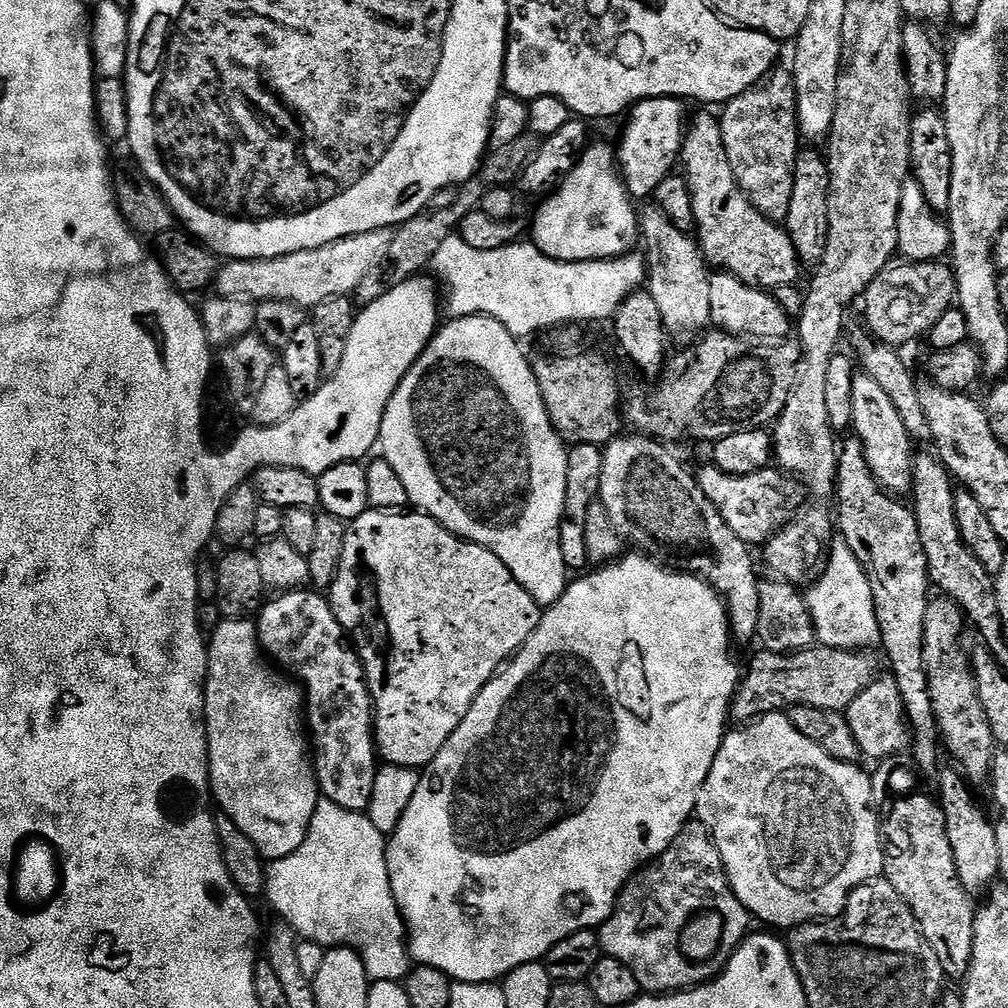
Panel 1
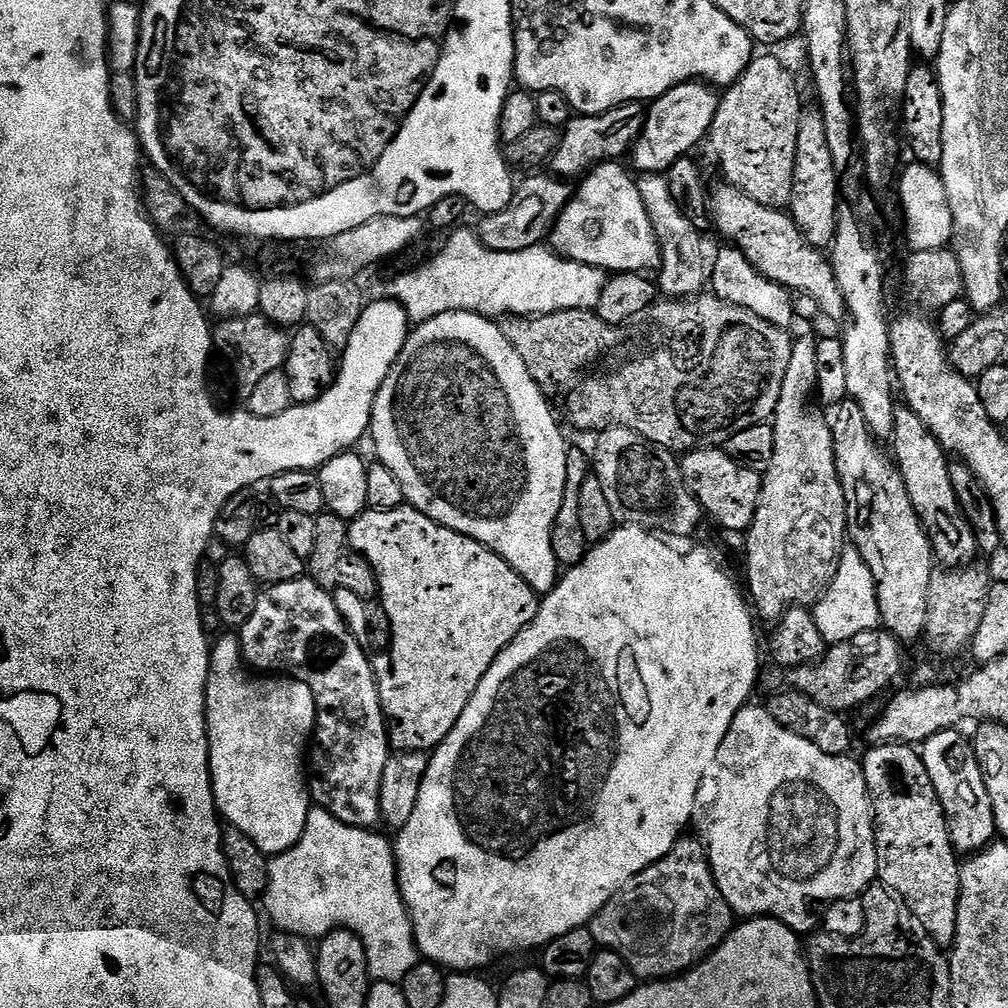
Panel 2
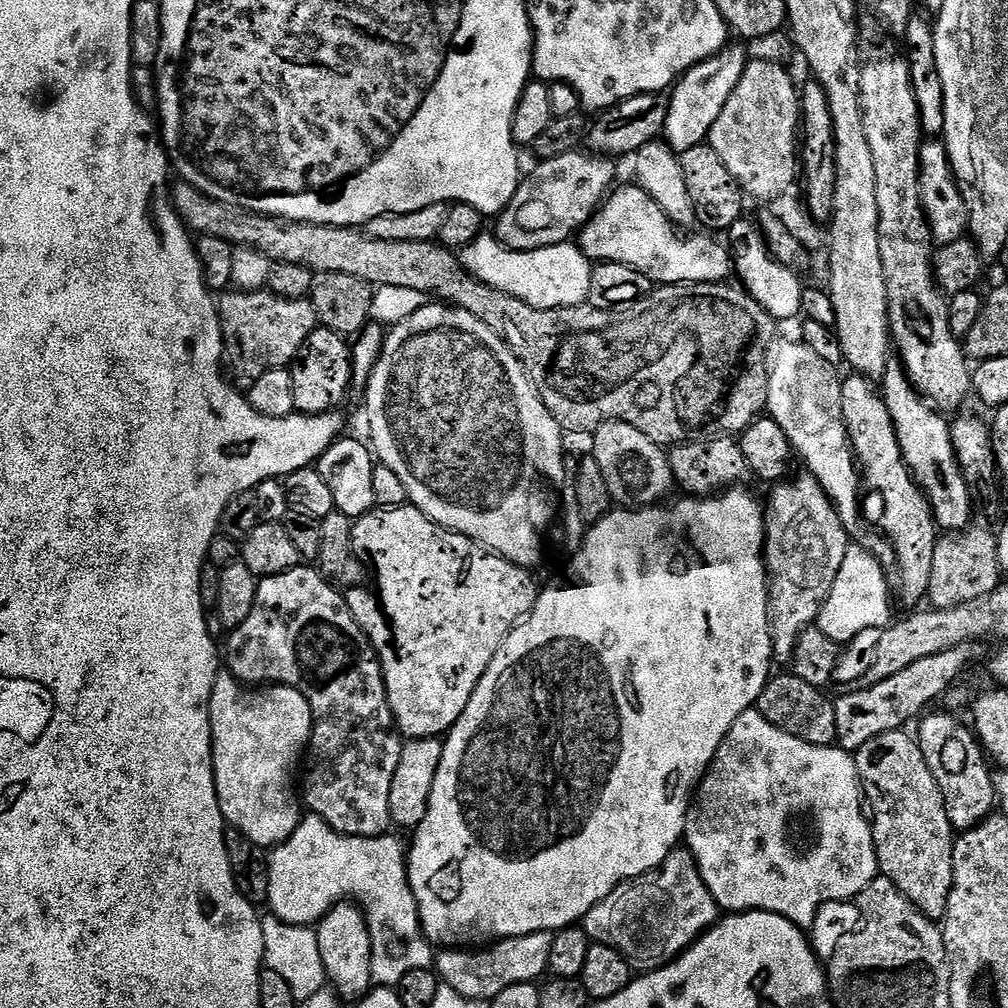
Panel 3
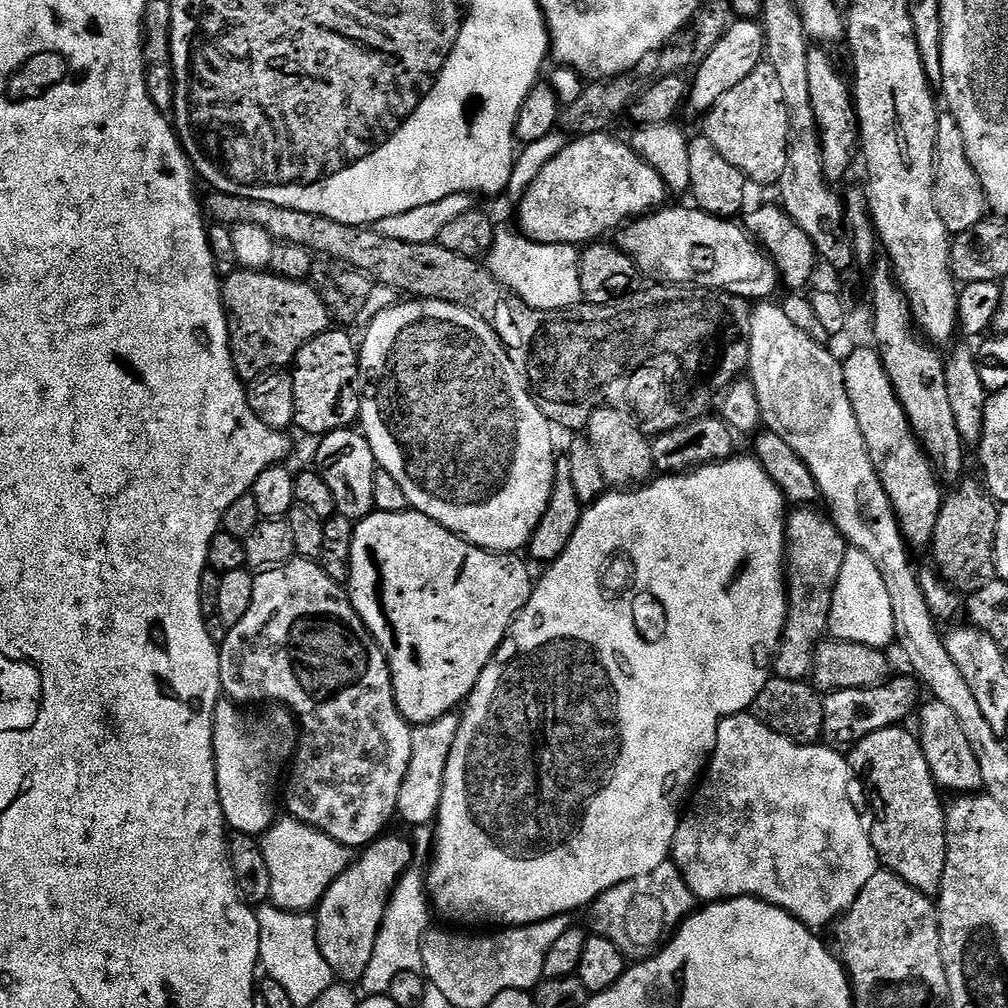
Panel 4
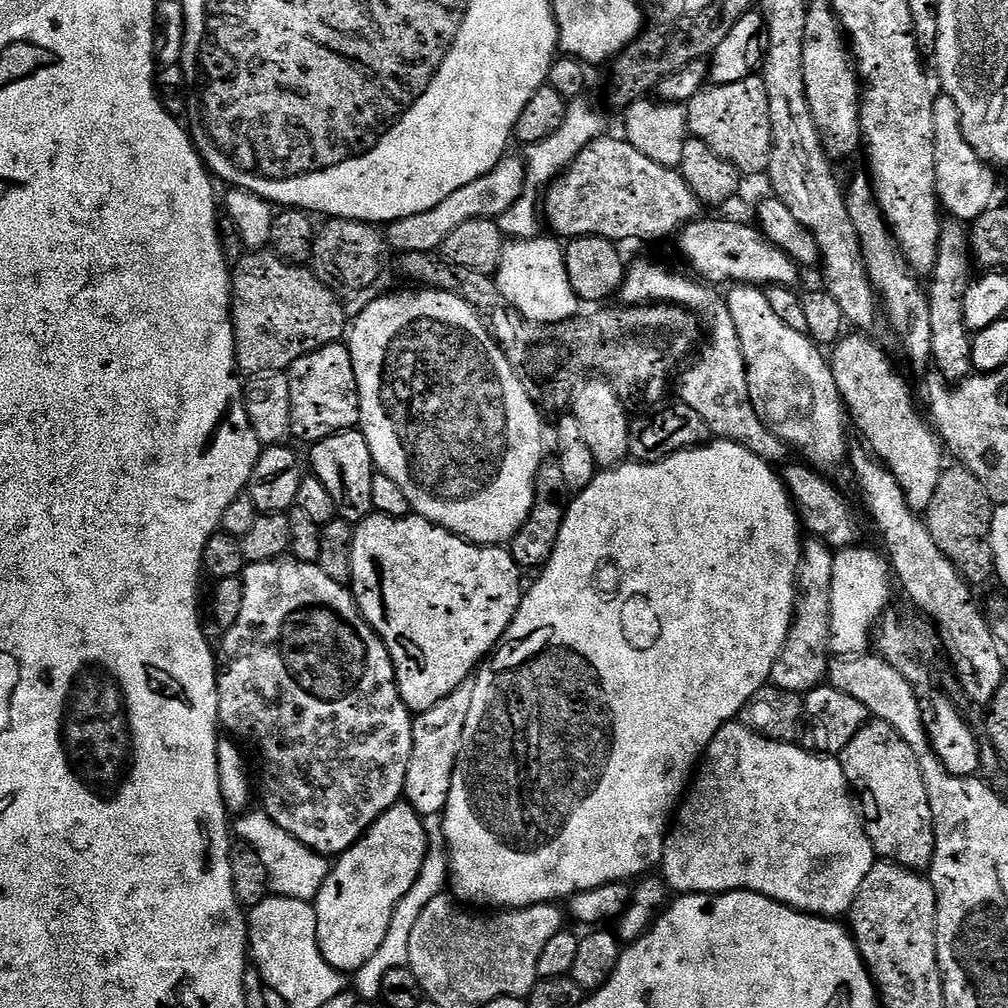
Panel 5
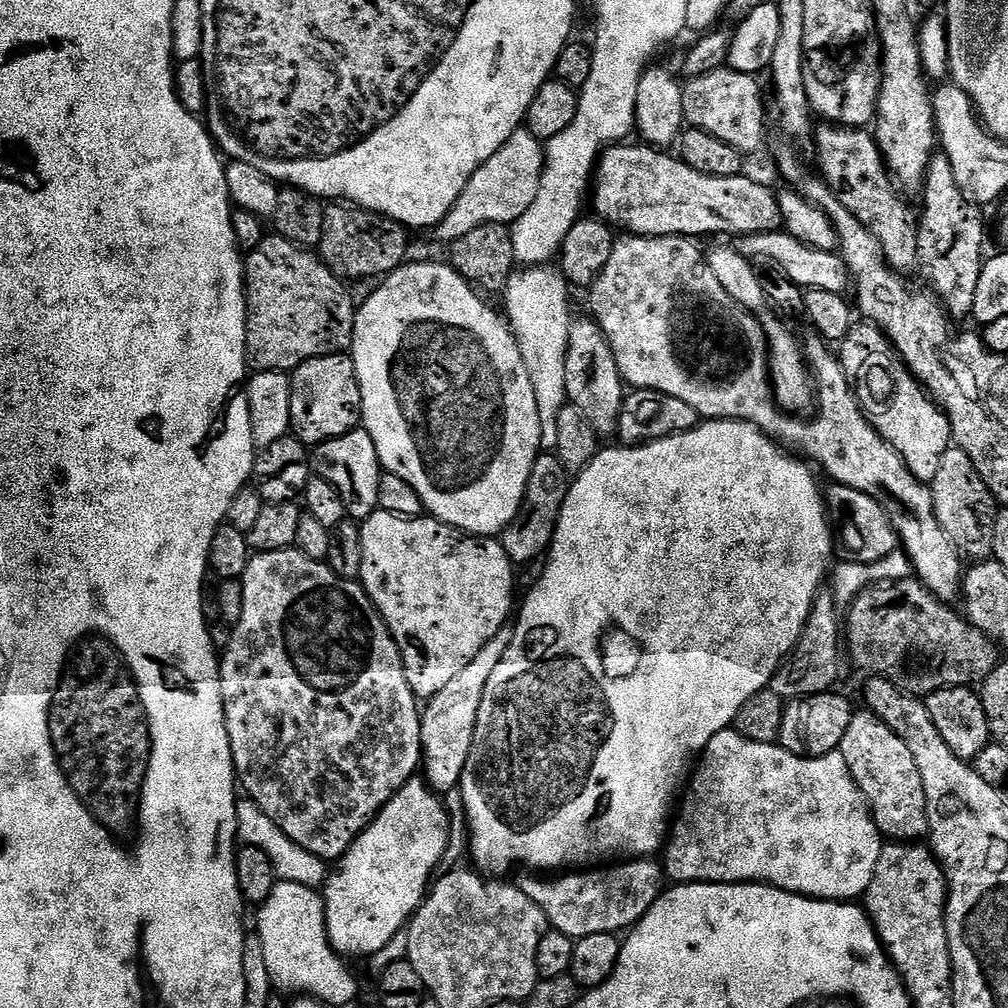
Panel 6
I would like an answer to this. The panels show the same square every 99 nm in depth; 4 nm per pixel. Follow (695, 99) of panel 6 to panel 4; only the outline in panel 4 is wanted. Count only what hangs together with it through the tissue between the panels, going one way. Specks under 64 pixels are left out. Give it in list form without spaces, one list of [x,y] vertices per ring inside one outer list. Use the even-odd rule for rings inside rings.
[[[761,62],[750,78],[722,94],[703,120],[702,135],[710,138],[710,142],[714,142],[714,150],[718,150],[730,166],[738,166],[753,185],[775,185],[779,181],[782,170],[786,170],[788,119],[786,102],[782,102],[782,86],[778,82],[778,74],[774,74],[774,66]]]

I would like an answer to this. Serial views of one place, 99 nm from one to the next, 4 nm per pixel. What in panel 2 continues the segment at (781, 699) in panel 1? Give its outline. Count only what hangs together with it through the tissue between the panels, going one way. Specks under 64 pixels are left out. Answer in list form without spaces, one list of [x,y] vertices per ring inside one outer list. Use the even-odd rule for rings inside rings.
[[[883,630],[864,632],[841,644],[831,645],[819,660],[813,664],[803,664],[787,669],[787,687],[801,692],[841,714],[848,714],[851,708],[860,708],[867,700],[884,692],[900,676],[900,667],[904,664],[905,645],[895,636]]]

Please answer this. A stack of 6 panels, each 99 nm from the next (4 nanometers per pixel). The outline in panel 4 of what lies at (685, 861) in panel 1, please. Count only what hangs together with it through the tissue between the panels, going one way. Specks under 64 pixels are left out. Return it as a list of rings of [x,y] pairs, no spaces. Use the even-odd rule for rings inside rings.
[[[665,862],[650,874],[630,878],[602,893],[587,909],[587,927],[595,935],[614,942],[629,961],[639,962],[656,955],[676,935],[677,928],[692,915],[697,904],[676,865]]]

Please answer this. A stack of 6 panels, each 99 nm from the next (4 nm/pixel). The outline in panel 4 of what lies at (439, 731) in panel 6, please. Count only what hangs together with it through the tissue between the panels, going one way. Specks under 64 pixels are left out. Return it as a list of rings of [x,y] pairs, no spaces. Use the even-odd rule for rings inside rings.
[[[449,714],[429,724],[418,724],[410,738],[410,770],[402,782],[396,807],[399,819],[408,824],[431,825],[440,815],[442,786],[446,782],[446,762],[450,762],[450,750],[454,750],[454,738],[458,738],[460,716]]]

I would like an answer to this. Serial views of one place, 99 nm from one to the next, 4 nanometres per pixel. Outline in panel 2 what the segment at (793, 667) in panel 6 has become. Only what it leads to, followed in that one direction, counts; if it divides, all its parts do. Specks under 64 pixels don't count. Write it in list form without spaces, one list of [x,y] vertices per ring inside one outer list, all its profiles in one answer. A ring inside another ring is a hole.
[[[804,340],[801,342],[801,344],[793,343],[791,345],[790,355],[788,358],[788,369],[786,370],[786,378],[784,379],[784,381],[782,382],[782,386],[780,387],[780,397],[778,398],[778,406],[776,407],[774,413],[774,419],[771,421],[772,429],[774,430],[774,458],[770,460],[770,466],[768,467],[768,471],[763,473],[762,479],[764,481],[764,485],[762,486],[762,490],[760,491],[760,502],[758,510],[756,511],[756,514],[754,516],[754,522],[750,527],[748,527],[746,533],[746,539],[748,539],[748,541],[746,541],[744,544],[744,552],[746,555],[748,555],[748,561],[746,561],[744,564],[745,570],[748,571],[748,588],[746,584],[746,592],[747,595],[750,597],[750,604],[751,607],[754,609],[755,615],[759,617],[761,621],[763,621],[762,619],[764,619],[765,622],[768,623],[768,626],[775,625],[777,621],[779,621],[780,617],[784,615],[786,609],[794,608],[797,606],[815,606],[815,604],[817,604],[820,601],[820,599],[824,597],[825,590],[828,589],[828,587],[830,587],[831,584],[834,582],[834,574],[838,574],[838,566],[840,565],[840,559],[842,558],[842,554],[844,553],[846,547],[846,537],[848,535],[848,507],[846,506],[846,494],[844,493],[844,487],[842,486],[842,482],[838,478],[838,470],[836,469],[836,455],[834,454],[834,438],[832,437],[832,425],[831,423],[829,423],[827,419],[824,421],[823,418],[820,417],[814,409],[808,408],[808,403],[811,402],[812,396],[814,400],[814,393],[817,391],[818,388],[816,384],[817,378],[818,354],[816,353],[816,344],[813,343],[812,340],[811,342],[808,340]]]

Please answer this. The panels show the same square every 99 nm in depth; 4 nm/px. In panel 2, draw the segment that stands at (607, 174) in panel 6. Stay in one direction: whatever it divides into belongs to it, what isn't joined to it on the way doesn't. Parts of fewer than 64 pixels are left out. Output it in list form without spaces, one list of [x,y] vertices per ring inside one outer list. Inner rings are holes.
[[[528,174],[518,184],[518,199],[501,212],[481,215],[480,225],[474,231],[480,241],[495,252],[521,252],[543,245],[551,237],[552,227],[562,214],[574,192],[561,177],[551,174]],[[568,188],[569,189],[568,189]],[[520,200],[520,201],[519,201]]]

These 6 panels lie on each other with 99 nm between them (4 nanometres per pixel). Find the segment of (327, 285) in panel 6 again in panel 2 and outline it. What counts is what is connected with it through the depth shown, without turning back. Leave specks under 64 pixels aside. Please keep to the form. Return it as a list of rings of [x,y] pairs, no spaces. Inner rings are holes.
[[[259,314],[254,316],[233,316],[219,321],[212,329],[215,347],[232,363],[232,372],[236,375],[236,392],[240,398],[254,394],[258,382],[266,374],[281,371],[288,360],[289,333],[279,325]]]

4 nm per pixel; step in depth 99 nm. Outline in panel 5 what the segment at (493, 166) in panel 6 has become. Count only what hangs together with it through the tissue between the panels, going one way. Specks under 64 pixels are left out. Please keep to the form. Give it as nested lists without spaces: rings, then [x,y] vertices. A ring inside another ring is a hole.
[[[513,154],[505,155],[503,160],[490,174],[470,182],[470,186],[462,186],[462,190],[454,190],[450,198],[438,202],[434,210],[426,210],[422,214],[410,214],[401,220],[394,220],[387,225],[386,238],[393,249],[400,248],[405,252],[431,252],[443,249],[444,243],[454,230],[458,229],[464,222],[471,219],[486,219],[488,217],[498,218],[518,202],[524,193],[526,182],[526,164]]]

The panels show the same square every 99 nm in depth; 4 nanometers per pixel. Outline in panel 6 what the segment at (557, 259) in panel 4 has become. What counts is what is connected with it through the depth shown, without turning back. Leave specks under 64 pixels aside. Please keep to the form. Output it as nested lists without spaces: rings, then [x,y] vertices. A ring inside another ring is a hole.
[[[528,266],[516,270],[508,278],[503,289],[506,320],[516,331],[516,344],[532,383],[531,399],[538,406],[538,418],[542,426],[540,447],[545,453],[555,453],[558,446],[558,414],[569,403],[566,390],[566,361],[568,332],[574,321],[574,313],[568,309],[569,281],[552,266]]]

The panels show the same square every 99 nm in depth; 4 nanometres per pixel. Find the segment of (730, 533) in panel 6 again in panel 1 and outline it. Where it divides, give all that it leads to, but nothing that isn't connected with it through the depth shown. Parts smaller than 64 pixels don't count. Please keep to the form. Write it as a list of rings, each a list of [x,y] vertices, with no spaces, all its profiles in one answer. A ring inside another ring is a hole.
[[[625,554],[611,564],[597,567],[595,570],[573,579],[562,594],[562,598],[558,598],[558,602],[554,602],[543,609],[534,634],[530,634],[530,638],[523,644],[520,651],[504,665],[501,671],[493,676],[492,681],[480,691],[478,698],[474,698],[474,706],[470,706],[470,714],[466,714],[466,718],[462,718],[458,730],[454,730],[454,734],[450,734],[446,746],[442,746],[440,753],[428,763],[427,768],[423,769],[418,782],[418,790],[414,790],[414,798],[410,802],[410,806],[406,806],[406,814],[402,814],[402,822],[398,822],[398,826],[387,837],[386,866],[390,874],[390,886],[394,890],[394,898],[404,916],[406,939],[411,959],[417,965],[425,964],[431,968],[442,970],[454,982],[490,984],[503,981],[504,977],[513,972],[518,966],[543,961],[545,954],[555,944],[562,942],[562,938],[566,938],[575,932],[599,929],[600,925],[608,920],[612,911],[616,909],[616,900],[620,897],[620,891],[623,890],[624,885],[645,864],[652,863],[656,857],[663,854],[672,845],[674,838],[678,838],[678,834],[684,828],[684,825],[693,819],[696,810],[696,799],[702,790],[702,782],[706,782],[706,778],[710,774],[710,766],[714,766],[714,758],[718,754],[720,743],[724,741],[726,729],[729,727],[727,724],[730,724],[732,699],[737,686],[740,685],[742,668],[741,665],[740,668],[736,665],[736,660],[732,657],[734,637],[728,622],[728,609],[725,608],[720,593],[714,591],[699,576],[689,576],[686,572],[669,570],[663,564],[657,564],[656,561],[643,554],[632,555],[636,556]]]

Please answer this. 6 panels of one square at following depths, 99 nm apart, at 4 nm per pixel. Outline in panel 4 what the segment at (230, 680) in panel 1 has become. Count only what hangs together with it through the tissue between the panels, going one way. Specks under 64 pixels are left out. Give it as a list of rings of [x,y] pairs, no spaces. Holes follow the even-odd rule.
[[[227,698],[221,699],[212,715],[212,753],[216,759],[216,785],[220,795],[220,805],[224,811],[225,825],[232,832],[244,832],[247,836],[259,837],[267,832],[277,819],[278,785],[281,783],[286,762],[291,761],[296,750],[298,721],[283,706],[269,707],[261,711],[264,712],[261,716],[256,712],[259,711],[245,710]]]

